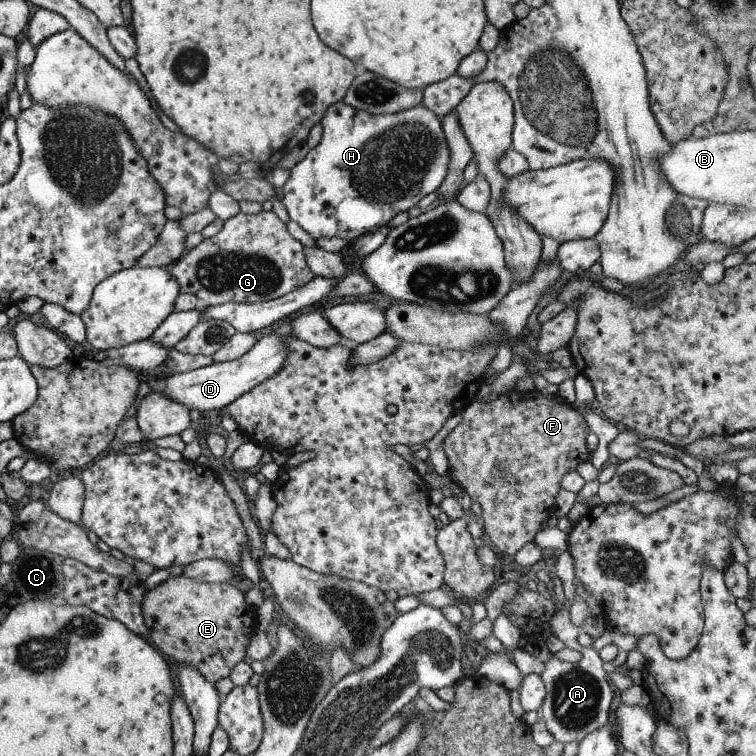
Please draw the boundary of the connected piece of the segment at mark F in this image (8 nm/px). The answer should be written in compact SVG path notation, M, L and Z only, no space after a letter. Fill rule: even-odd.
M509 389L491 402L471 401L460 414L461 421L442 441L448 462L447 478L479 504L482 530L503 556L512 558L523 544L533 542L535 533L555 515L554 498L563 475L589 461L585 436L590 430L578 410L564 399L557 394L543 396L537 391L521 393Z

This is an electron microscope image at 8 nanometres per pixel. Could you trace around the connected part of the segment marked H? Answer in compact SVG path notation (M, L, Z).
M339 101L330 104L322 114L321 120L321 138L314 148L309 149L302 161L299 161L292 169L289 170L289 178L280 186L278 198L285 206L288 220L293 220L303 232L306 232L314 239L320 238L344 238L351 243L358 236L371 233L378 228L385 227L395 214L405 214L409 208L422 206L427 200L435 195L437 187L443 182L447 174L448 163L450 162L450 152L445 137L442 133L440 120L434 112L426 109L423 105L397 111L393 114L372 115L365 111L355 110L353 107Z

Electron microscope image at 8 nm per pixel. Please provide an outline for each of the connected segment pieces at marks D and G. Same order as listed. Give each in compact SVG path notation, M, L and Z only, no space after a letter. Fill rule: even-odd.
M271 332L259 340L243 353L243 356L232 361L222 363L211 363L207 366L185 371L184 373L173 373L165 379L165 387L162 393L173 402L182 404L188 410L222 410L238 396L246 393L251 387L263 382L267 377L274 375L284 361L286 347L282 342L287 335Z
M272 211L252 215L239 212L224 220L214 236L185 250L166 269L175 279L179 292L195 296L203 307L221 303L262 303L301 288L314 277L303 249Z

